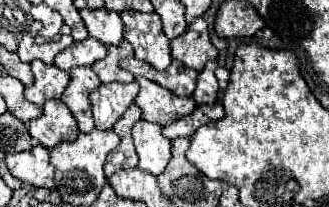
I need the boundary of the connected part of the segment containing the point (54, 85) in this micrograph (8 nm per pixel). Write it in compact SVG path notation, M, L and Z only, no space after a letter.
M41 60L31 62L33 70L33 86L25 88L25 98L37 106L43 106L49 98L61 98L65 86L69 84L69 74L65 70L59 70L57 66L43 64Z

